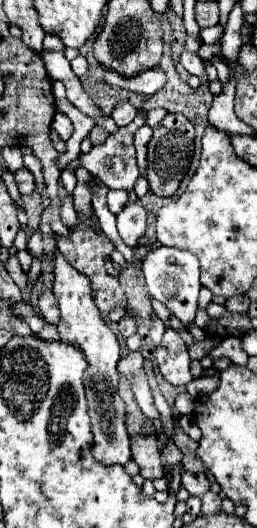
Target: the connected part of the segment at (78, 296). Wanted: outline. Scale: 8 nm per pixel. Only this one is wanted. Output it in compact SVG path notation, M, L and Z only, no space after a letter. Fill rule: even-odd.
M59 253L55 257L53 275L55 275L53 293L61 309L61 321L57 325L59 341L81 349L89 363L89 367L85 369L83 387L85 387L85 397L87 397L87 407L89 407L89 417L91 417L91 433L93 433L91 453L101 465L125 465L131 459L131 449L129 449L127 427L123 421L125 405L117 393L117 387L119 387L117 361L121 359L119 341L115 333L105 325L91 297L89 279L83 273L79 273L75 267L71 267L71 263L67 263L65 257Z

